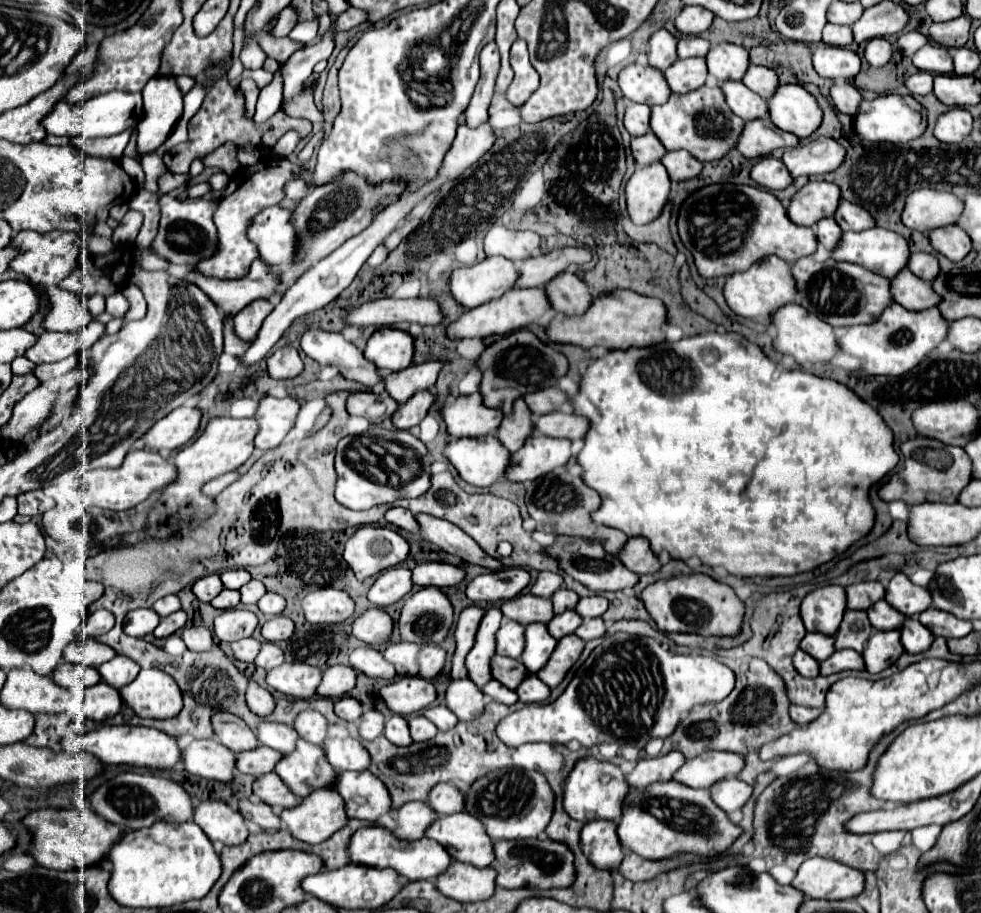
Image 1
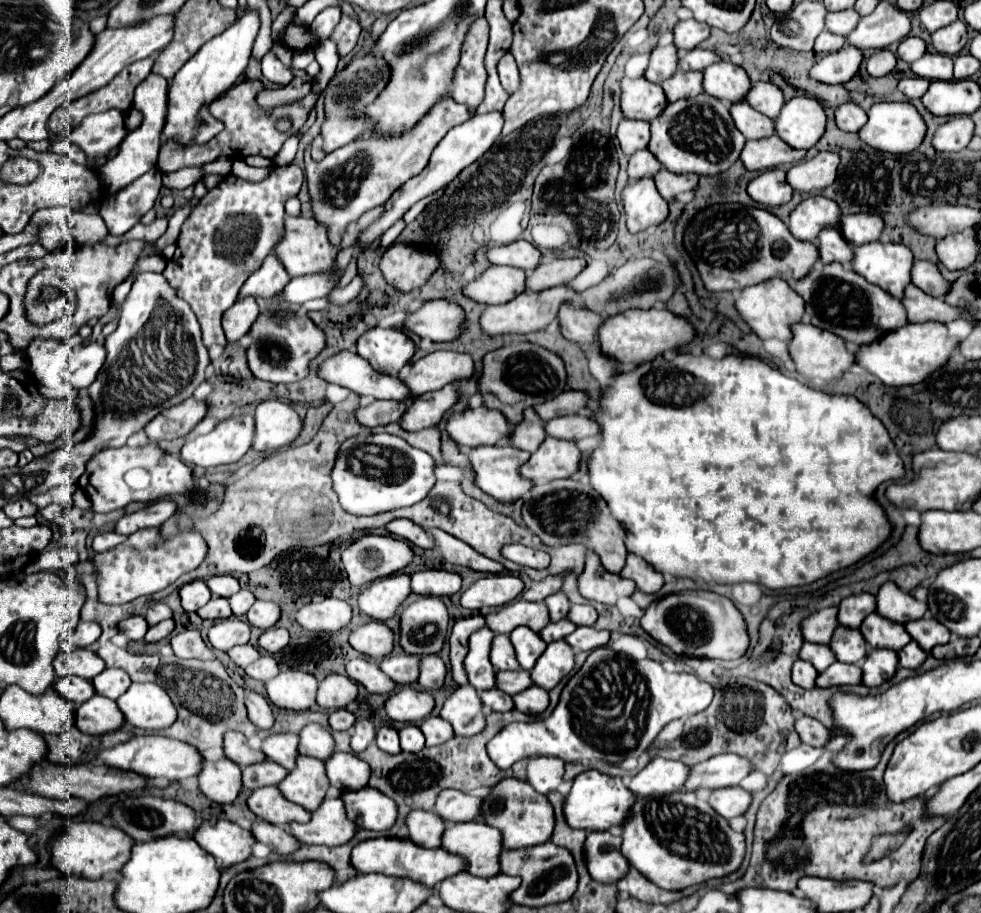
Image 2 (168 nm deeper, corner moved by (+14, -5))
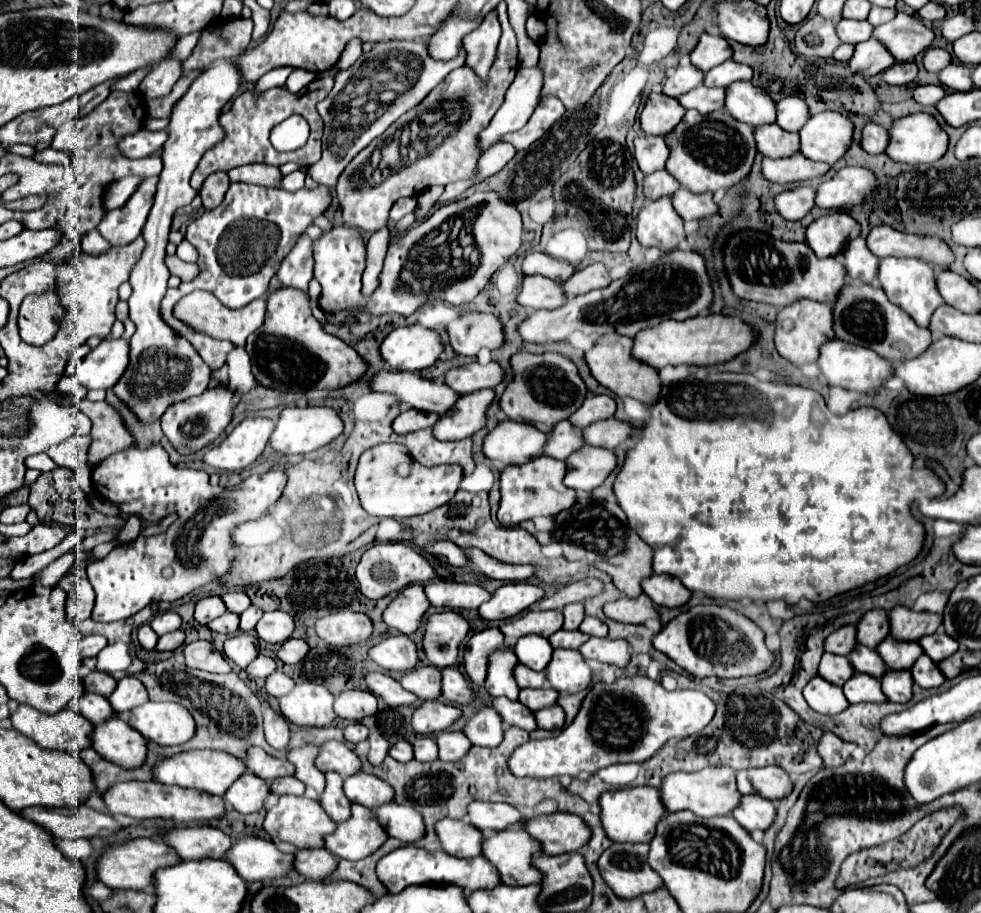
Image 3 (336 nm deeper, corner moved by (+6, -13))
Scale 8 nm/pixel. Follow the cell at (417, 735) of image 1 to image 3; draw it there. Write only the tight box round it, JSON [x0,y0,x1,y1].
[414,736,438,762]

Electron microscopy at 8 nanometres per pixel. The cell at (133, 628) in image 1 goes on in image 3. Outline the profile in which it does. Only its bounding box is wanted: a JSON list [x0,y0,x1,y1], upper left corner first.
[138,624,158,650]

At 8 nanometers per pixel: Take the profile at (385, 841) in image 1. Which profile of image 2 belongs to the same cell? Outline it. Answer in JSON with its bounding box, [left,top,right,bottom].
[352,838,468,888]

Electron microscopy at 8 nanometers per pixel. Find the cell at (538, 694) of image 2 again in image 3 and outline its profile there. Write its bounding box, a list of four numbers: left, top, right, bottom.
[534,704,564,730]

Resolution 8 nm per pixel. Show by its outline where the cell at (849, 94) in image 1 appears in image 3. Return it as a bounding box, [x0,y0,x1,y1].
[860,122,888,154]

